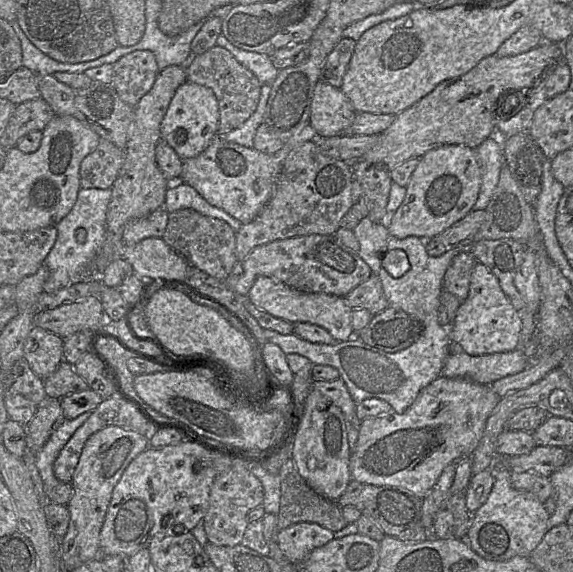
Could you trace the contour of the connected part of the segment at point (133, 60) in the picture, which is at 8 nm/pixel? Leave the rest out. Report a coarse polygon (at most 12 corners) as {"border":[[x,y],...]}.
{"border":[[150,50],[126,54],[113,87],[133,107],[159,72]]}

